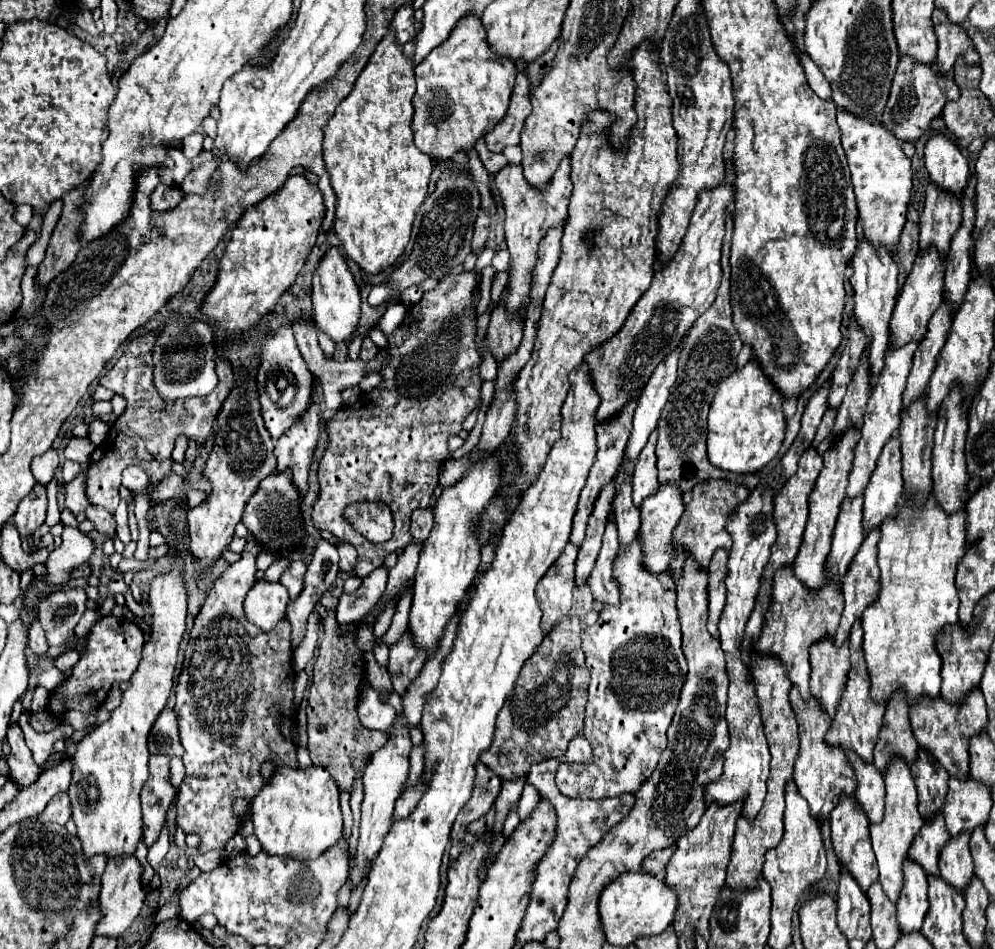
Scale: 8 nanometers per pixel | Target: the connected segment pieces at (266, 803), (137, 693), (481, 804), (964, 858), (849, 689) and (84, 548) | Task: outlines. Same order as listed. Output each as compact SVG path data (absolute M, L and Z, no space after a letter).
M310 766L306 770L278 768L268 786L254 798L250 820L254 824L254 836L266 854L318 858L342 838L340 790L322 766Z
M176 560L176 564L178 568L154 578L150 586L152 634L148 644L144 644L142 660L130 680L130 688L124 690L122 704L112 712L110 720L96 726L78 742L78 750L74 754L74 778L68 794L72 802L72 820L76 822L86 860L98 854L106 858L130 856L142 836L140 790L148 778L148 732L172 690L178 644L182 640L186 620L184 562Z
M478 762L474 768L476 768L476 778L474 778L472 798L462 808L452 826L452 844L462 844L466 836L466 826L478 818L484 818L490 812L502 786L502 780L492 770L486 770L482 762Z
M958 834L958 838L948 840L940 854L940 876L958 892L964 892L974 876L968 840L970 834Z
M860 620L854 624L854 630L850 632L850 658L852 658L852 670L848 674L848 684L842 694L842 702L838 706L838 712L832 720L832 728L826 734L828 746L838 746L842 750L854 750L864 762L872 762L872 752L878 740L878 730L882 726L884 706L876 706L870 698L870 678L864 664L862 654L862 626Z
M66 526L62 532L62 544L56 550L52 550L46 560L48 582L64 584L68 580L70 568L84 564L90 558L90 554L92 554L90 538L78 528Z

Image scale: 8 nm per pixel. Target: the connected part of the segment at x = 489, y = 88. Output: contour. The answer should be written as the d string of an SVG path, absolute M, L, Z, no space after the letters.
M474 16L462 18L450 38L416 66L418 90L412 100L412 130L418 150L424 150L436 162L450 162L456 152L472 150L504 118L514 78L514 62L490 54L482 22Z

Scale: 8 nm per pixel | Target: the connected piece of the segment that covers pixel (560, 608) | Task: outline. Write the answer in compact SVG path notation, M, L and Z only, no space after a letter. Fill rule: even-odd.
M566 544L558 562L554 562L554 566L550 566L550 570L538 582L536 598L540 608L552 608L552 626L570 612L576 554L578 554L578 546Z

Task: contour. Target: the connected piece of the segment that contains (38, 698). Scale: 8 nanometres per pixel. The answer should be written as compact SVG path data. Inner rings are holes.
M38 686L34 690L34 696L32 696L32 706L30 706L32 716L42 716L44 710L46 710L46 702L48 702L48 690Z

